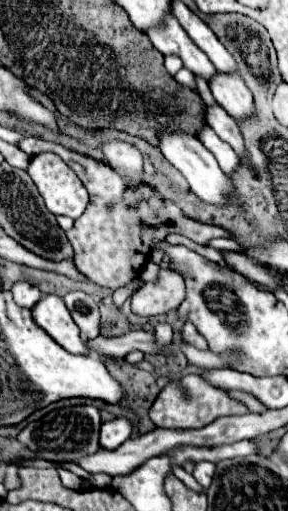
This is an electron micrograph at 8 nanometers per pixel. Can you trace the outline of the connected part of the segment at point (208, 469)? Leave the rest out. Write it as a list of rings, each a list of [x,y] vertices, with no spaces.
[[[197,463],[195,469],[193,469],[193,477],[195,477],[205,489],[209,489],[211,479],[213,479],[213,473],[215,473],[215,465],[213,465],[213,463]]]

